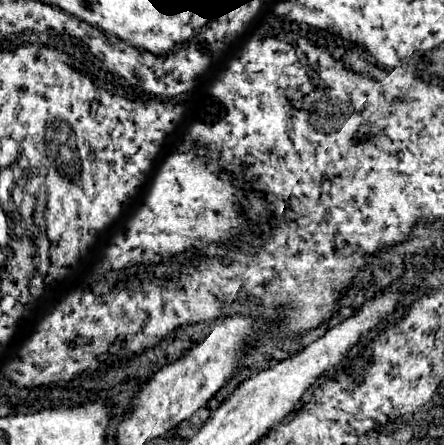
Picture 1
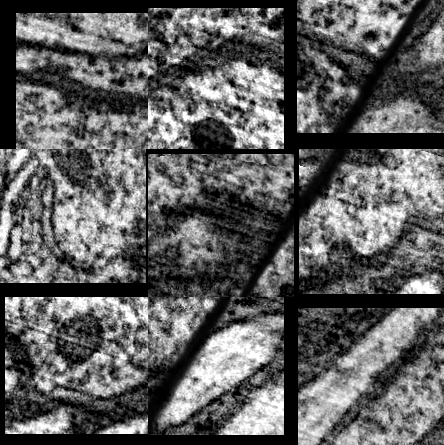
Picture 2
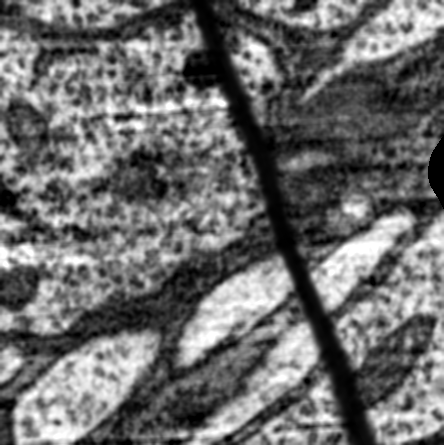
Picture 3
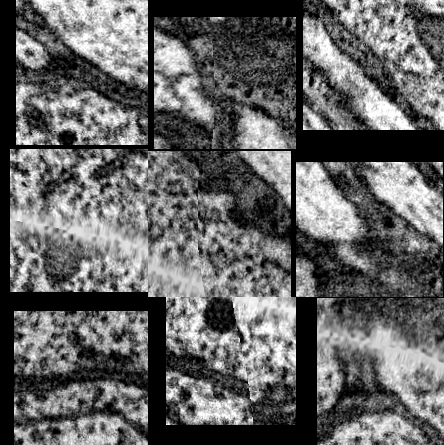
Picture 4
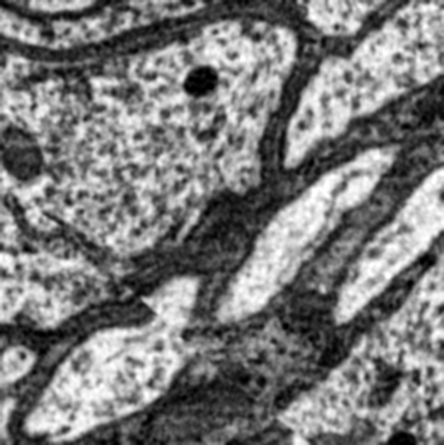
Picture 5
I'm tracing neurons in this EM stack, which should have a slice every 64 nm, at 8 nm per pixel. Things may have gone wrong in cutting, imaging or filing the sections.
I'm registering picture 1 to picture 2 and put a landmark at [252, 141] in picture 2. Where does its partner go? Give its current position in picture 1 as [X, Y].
[248, 114]

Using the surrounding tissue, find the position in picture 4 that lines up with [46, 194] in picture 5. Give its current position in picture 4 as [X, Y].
[95, 215]

